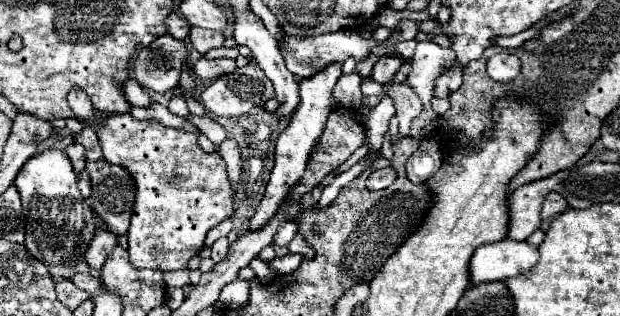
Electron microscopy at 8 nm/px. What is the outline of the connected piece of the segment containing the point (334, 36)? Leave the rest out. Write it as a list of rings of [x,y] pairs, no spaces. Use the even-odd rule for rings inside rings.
[[[340,30],[340,32],[332,32],[332,34],[324,34],[324,36],[314,36],[314,38],[284,36],[280,40],[280,50],[284,54],[286,68],[296,78],[308,78],[308,76],[314,76],[316,72],[324,70],[328,64],[344,62],[348,58],[354,58],[356,62],[366,60],[372,54],[372,48],[376,48],[380,44],[386,44],[386,42],[378,42],[378,40],[374,40],[374,36],[364,38],[358,30]]]

